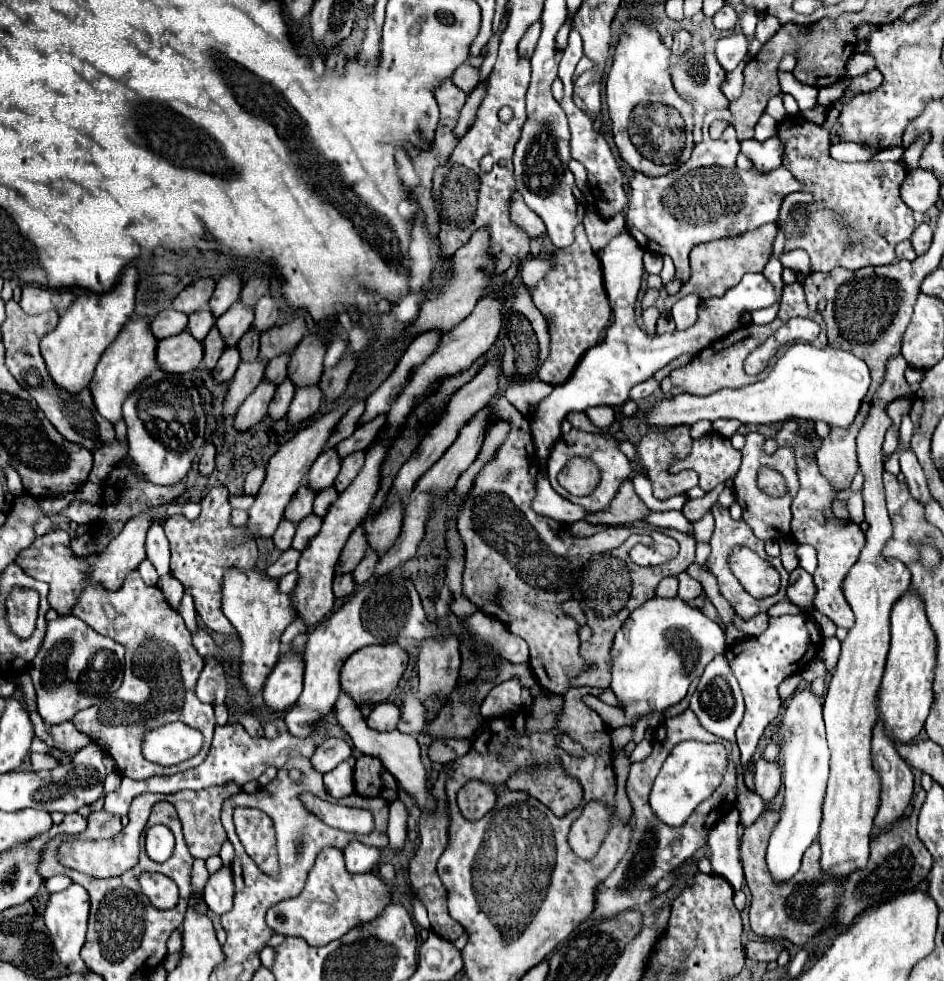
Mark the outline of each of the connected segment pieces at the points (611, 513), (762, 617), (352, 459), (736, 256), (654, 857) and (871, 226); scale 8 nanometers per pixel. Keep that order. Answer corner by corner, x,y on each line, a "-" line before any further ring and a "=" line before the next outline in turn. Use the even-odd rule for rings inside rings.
627,480
621,484
617,498
601,512
595,512
587,518
591,524
631,524
635,520
645,520
649,516
649,508
633,490
633,484
=
757,614
757,616
753,616
751,620
747,620
747,622
741,622
739,624
739,628
745,632
745,634
749,634
749,636
759,636
759,634
763,634
765,632
765,628
769,626
769,616
767,614
=
353,452
349,458
341,460
341,472
333,484
337,492
343,492
353,482
353,478
361,472
363,462
365,462
365,452
=
765,224
755,232
737,236
737,238
725,238
725,240
715,240
715,242
705,242
705,244
697,244
689,258
691,258
691,280
681,288
679,294
675,296
667,296
665,300
665,310
669,312
673,306
675,298
681,298
681,294
697,294
701,300
711,298
711,296
721,296
725,294
725,290
737,286
741,282
741,278
747,272
761,272
767,264
767,260
771,258
773,252
773,240
777,234
777,224
=
685,710
683,714
661,722
661,726
655,730
653,752
649,754
649,758
645,758
643,762
633,762
631,764
631,772
629,772
629,778
627,778
627,796
629,796
629,800
633,804
633,814
635,814
633,840
631,840
631,846
629,846
625,858
621,860
621,864
617,864
617,868
609,874
609,878
599,882
595,910
591,914
591,920
613,918
613,916
637,906
637,904
649,902
653,898
653,888
655,888
657,880
671,874
679,864
683,864
701,846
705,846
709,830
735,806
735,800
737,800
737,794
735,794
737,773
734,762
730,758
721,786
709,796
709,800
705,800
705,802
701,802
701,806
697,806
697,810
691,814
691,818
689,818
689,822
685,822
685,826
671,828
671,826
665,826
663,822
657,822
657,818
653,818
651,810
649,810
649,794
651,794
653,780
659,774
661,764
665,762
669,752
683,740
701,740
704,743
721,742
728,750
732,748
730,742
715,736
715,734
709,734
699,724
693,710
=
799,114
787,116
777,130
779,138
785,144
785,158
783,166
797,176
807,188
817,198
817,204
807,206
809,214
813,214
813,226
809,226
809,234
801,234
801,238
793,240
787,238
785,250
793,248
803,248
809,258
811,258
811,268
813,272
829,272
837,266
843,266
847,270
859,270
865,266
883,266
891,264
895,260
895,246
901,240
911,238
915,230
915,220
913,220
913,210
903,204
899,198
899,186
905,178
905,168
899,162
876,162
872,160
863,162
837,162
829,156
829,132
813,122
807,122

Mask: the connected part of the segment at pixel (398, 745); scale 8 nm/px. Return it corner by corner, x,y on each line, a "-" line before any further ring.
341,694
339,700
337,700
335,716
337,716
337,722
341,724
341,728
351,736
355,748
361,754
377,756
381,760
381,764
399,780
399,784
415,798
415,802
419,806
425,806
425,810
429,810
429,806
433,806
433,798
429,798
427,770
423,768
423,762
421,762
421,756
419,756
419,744
413,736
401,734
399,730
393,730
393,732
369,730
365,718
361,716
361,710
357,710
357,706
353,706
353,702
349,702
349,698
345,698
345,694

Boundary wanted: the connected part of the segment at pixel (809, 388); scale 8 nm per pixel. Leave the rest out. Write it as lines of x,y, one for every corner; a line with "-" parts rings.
791,344
787,352
777,360
771,374
755,384
749,384
741,390
719,390
711,396
691,396
681,394
672,398
669,376
661,383
666,395
665,400
655,404
649,412
649,422
657,426
691,426
699,420
717,420
717,418
735,418
743,424
777,424
785,420
823,420
847,428
869,388
869,368
865,362
851,352
833,350
831,346
815,348
811,344

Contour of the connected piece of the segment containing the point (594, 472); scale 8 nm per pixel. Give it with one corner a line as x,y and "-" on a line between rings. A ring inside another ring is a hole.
571,458
559,474
559,484
573,496
585,496
599,484
599,468
595,462
585,458

